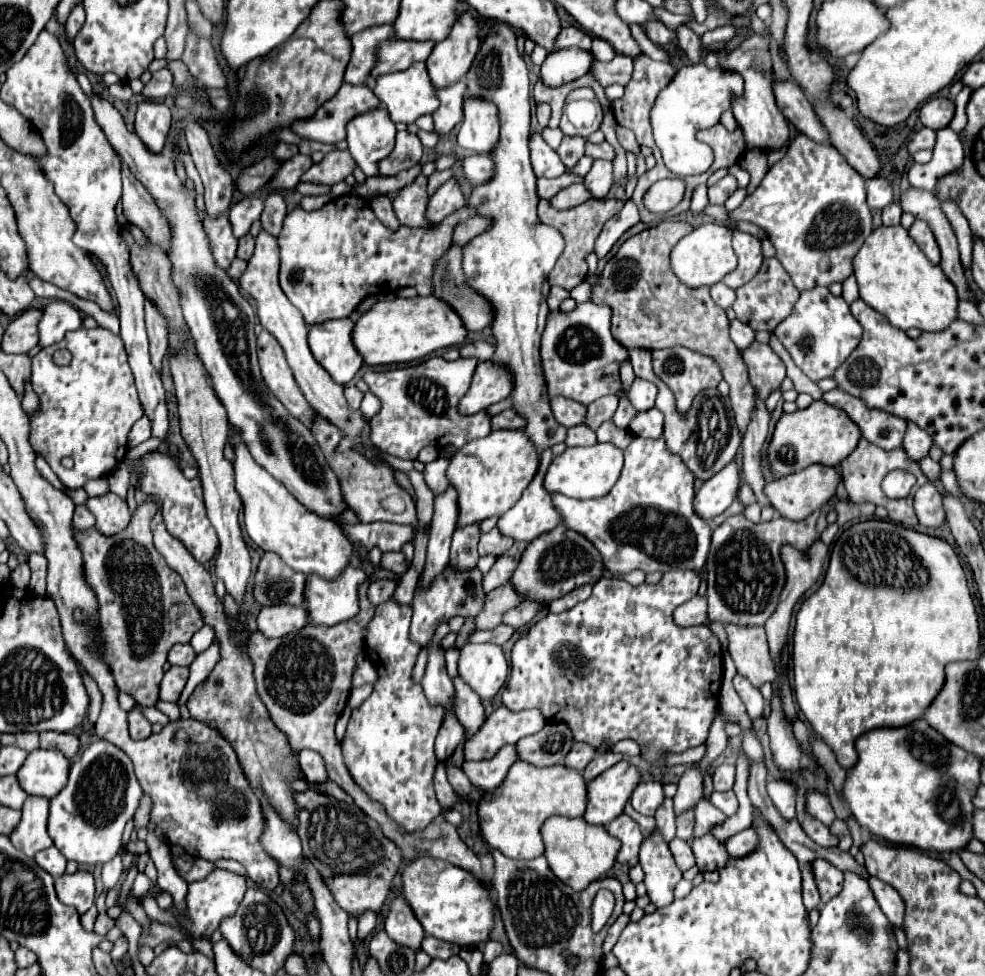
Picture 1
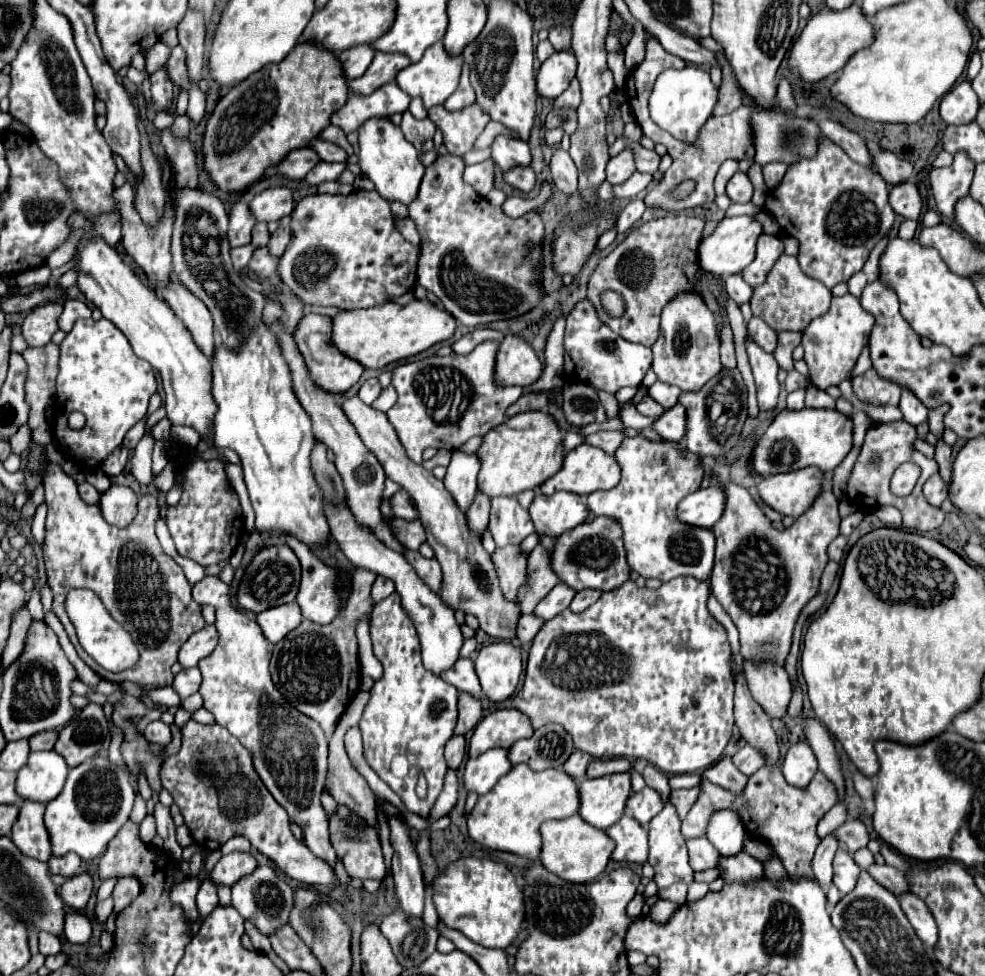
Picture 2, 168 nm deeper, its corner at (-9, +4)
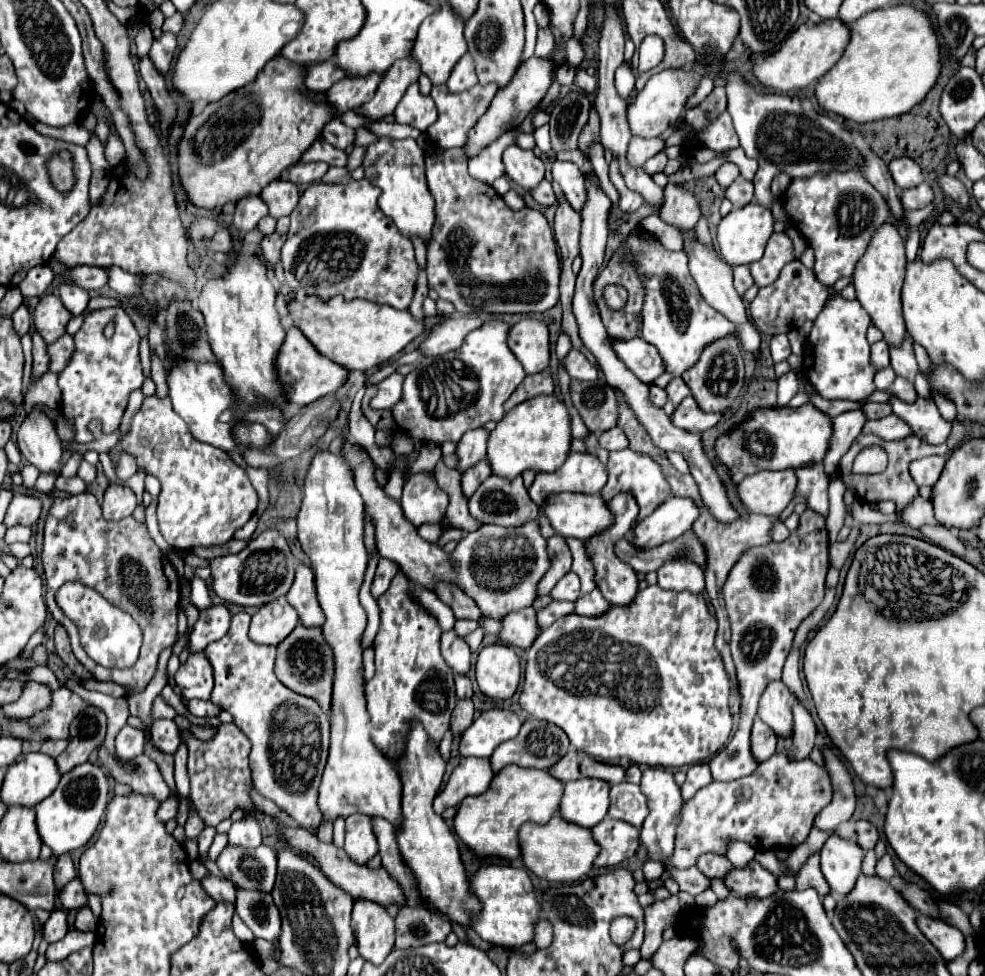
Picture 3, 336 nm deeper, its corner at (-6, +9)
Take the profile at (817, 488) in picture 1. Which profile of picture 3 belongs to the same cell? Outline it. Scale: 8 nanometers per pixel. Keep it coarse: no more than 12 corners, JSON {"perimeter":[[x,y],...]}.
{"perimeter":[[794,470],[746,476],[748,512],[778,516],[794,498]]}

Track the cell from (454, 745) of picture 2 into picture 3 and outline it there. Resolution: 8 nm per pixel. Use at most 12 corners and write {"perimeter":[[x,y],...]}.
{"perimeter":[[458,700],[450,718],[454,736],[472,724],[472,700]]}

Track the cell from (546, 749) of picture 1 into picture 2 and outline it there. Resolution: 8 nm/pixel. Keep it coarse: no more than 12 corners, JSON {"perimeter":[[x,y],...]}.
{"perimeter":[[545,725],[509,749],[513,765],[561,767],[573,753],[563,725]]}

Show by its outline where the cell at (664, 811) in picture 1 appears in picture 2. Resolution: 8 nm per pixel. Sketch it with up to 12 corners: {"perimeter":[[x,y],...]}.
{"perimeter":[[699,785],[693,789],[671,791],[669,801],[679,819],[687,815],[697,799]]}

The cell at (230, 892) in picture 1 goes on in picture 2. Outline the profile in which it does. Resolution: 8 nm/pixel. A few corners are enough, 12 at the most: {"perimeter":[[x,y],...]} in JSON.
{"perimeter":[[251,853],[223,855],[209,879],[233,887],[257,867]]}

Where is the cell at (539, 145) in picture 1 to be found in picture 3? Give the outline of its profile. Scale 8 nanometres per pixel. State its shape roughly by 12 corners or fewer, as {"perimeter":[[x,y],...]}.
{"perimeter":[[554,160],[552,176],[576,212],[586,204],[586,180],[572,162]]}

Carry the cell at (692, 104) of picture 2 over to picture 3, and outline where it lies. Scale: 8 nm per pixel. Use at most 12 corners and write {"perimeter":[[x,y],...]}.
{"perimeter":[[680,68],[652,76],[628,102],[632,136],[660,136],[698,82]]}

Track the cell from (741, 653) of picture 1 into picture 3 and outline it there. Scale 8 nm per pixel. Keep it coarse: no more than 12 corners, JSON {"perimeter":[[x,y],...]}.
{"perimeter":[[770,682],[760,698],[758,716],[778,738],[790,740],[794,720],[792,692]]}

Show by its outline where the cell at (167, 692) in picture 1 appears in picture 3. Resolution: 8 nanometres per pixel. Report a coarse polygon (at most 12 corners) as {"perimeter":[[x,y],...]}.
{"perimeter":[[206,654],[180,664],[184,698],[210,700],[214,674]]}

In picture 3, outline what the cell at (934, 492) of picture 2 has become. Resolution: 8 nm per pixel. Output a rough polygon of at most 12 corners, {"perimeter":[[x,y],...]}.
{"perimeter":[[926,456],[910,464],[916,484],[934,486],[946,456]]}

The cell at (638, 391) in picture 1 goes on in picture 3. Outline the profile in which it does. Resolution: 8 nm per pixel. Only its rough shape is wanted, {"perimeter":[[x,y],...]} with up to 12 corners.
{"perimeter":[[674,378],[668,386],[668,398],[678,406],[688,394],[686,382]]}

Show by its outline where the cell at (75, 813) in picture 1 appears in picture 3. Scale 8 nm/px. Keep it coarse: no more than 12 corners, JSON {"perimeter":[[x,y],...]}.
{"perimeter":[[84,762],[34,808],[56,856],[86,846],[104,818],[110,778]]}

